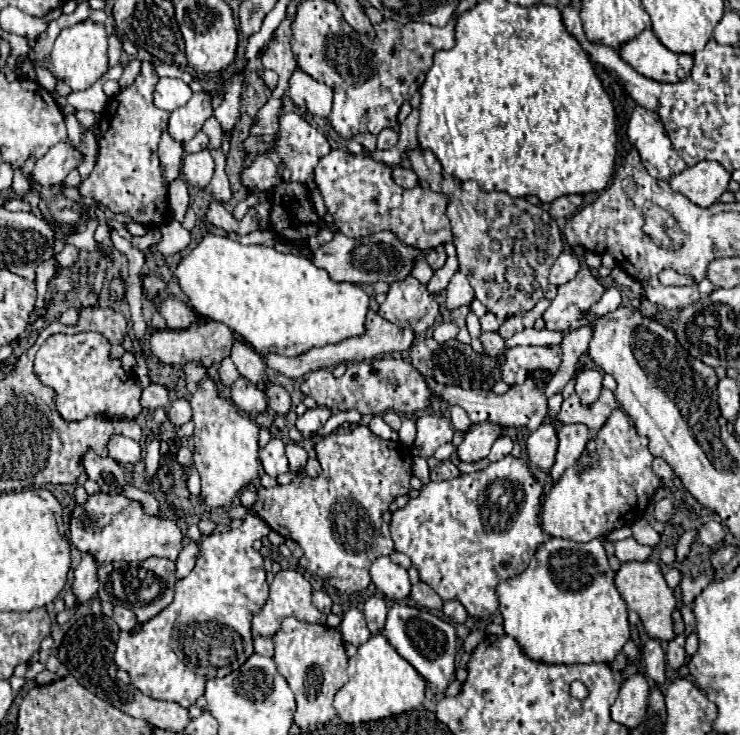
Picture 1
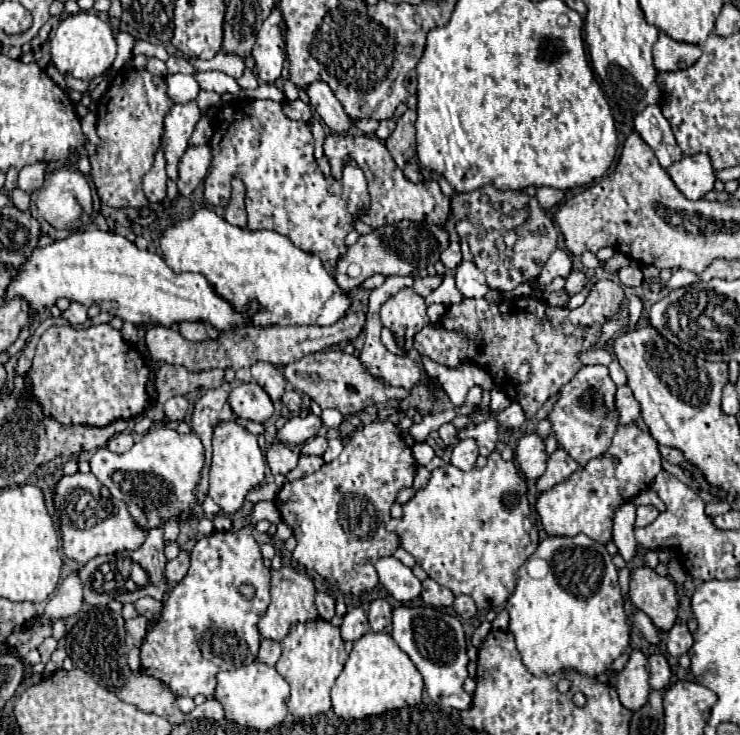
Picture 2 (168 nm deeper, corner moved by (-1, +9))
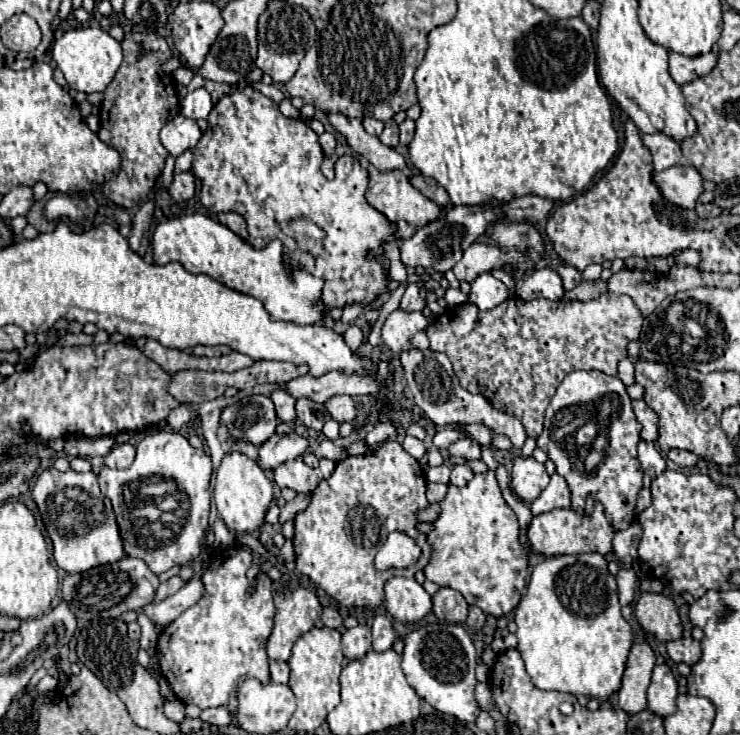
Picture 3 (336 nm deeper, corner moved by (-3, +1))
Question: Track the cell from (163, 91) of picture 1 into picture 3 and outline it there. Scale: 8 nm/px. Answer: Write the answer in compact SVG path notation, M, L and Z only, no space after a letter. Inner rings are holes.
M201 87L193 93L187 93L187 97L181 101L181 113L191 119L207 119L209 111L213 109L211 95Z

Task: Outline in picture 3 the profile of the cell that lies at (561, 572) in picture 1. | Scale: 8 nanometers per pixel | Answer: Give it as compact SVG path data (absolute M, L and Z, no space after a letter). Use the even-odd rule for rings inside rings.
M599 553L545 557L531 573L527 593L515 609L517 651L525 661L525 669L537 689L585 695L589 699L607 701L621 689L627 653L633 645L631 625L621 615L615 577L607 571L607 561Z

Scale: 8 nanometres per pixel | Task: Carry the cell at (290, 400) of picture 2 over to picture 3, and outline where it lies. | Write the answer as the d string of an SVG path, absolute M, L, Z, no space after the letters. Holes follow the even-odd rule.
M299 399L297 401L297 417L299 421L307 427L307 429L313 429L313 431L321 431L329 413L325 409L325 405L321 403L315 403L311 399Z

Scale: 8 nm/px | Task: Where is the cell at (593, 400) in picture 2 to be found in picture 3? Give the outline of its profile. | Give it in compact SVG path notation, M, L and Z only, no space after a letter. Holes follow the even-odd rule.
M573 371L563 379L547 407L545 427L537 437L537 447L547 453L547 457L555 463L557 473L567 481L573 511L585 513L585 499L591 495L605 507L605 515L611 527L615 531L623 531L637 519L637 495L643 487L643 471L637 459L637 443L641 439L639 433L641 423L633 413L631 399L621 379L609 377L601 371Z

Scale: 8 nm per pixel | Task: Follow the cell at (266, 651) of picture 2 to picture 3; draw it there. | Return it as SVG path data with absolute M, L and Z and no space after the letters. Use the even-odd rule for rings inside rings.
M271 661L271 681L273 683L289 683L289 665L285 661Z

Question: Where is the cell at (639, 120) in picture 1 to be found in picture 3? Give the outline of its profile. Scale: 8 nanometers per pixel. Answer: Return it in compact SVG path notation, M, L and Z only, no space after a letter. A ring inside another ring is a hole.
M653 133L653 135L643 135L643 145L651 151L653 155L653 169L663 171L667 167L679 165L681 163L681 147L677 141L667 137L665 133Z

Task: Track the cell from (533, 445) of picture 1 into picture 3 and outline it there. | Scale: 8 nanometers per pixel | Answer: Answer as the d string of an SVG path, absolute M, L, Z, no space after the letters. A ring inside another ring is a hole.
M519 457L513 461L511 489L521 501L533 503L547 487L547 481L549 475L545 471L545 465L537 463L533 457Z

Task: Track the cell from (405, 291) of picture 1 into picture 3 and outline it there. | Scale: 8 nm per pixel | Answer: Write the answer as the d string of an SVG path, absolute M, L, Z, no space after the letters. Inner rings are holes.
M403 309L393 311L383 329L381 329L381 341L385 347L389 347L393 353L403 353L411 349L411 339L419 329L427 329L427 319L423 313L407 313Z

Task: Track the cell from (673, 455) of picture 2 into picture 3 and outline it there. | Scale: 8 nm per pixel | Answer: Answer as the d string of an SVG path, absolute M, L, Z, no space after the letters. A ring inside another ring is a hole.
M671 449L671 451L667 453L667 457L669 457L671 461L675 461L679 467L693 467L693 465L699 461L699 457L697 457L695 453L685 451L685 449Z

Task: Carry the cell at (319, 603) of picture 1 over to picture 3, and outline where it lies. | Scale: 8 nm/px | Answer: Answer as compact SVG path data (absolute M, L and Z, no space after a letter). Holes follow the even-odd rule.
M325 607L325 609L323 609L321 621L323 621L323 625L325 625L325 627L331 627L331 629L339 629L339 627L343 625L341 615L339 615L339 613L337 613L337 609L333 609L333 607Z

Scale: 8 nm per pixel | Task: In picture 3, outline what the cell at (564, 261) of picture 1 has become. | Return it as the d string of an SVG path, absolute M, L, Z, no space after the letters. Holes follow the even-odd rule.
M537 269L531 273L523 283L517 283L515 295L529 301L535 297L545 299L561 299L563 297L563 283L559 281L557 273L551 273L551 269Z

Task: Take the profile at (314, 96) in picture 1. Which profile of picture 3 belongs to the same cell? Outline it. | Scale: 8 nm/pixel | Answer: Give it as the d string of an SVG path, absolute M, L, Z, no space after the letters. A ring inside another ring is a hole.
M335 113L335 115L329 115L329 121L341 135L345 135L347 143L357 153L361 153L363 157L367 157L367 161L371 165L375 165L377 171L387 173L387 171L393 171L393 169L405 169L403 155L397 153L393 147L383 145L377 139L377 135L369 135L363 129L361 119L349 119L345 115Z

